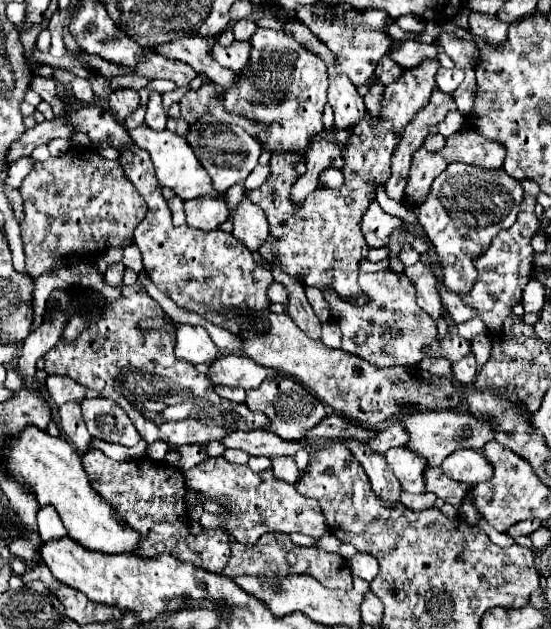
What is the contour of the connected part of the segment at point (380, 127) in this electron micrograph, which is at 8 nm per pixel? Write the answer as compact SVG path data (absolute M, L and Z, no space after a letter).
M425 61L417 67L411 67L397 79L397 83L385 85L383 101L381 101L381 113L377 117L371 117L369 111L365 111L365 117L357 127L349 127L351 139L341 149L343 153L343 175L345 183L339 189L317 189L305 203L295 205L289 199L289 191L293 183L297 181L295 165L305 161L305 155L299 153L273 153L269 167L271 173L267 181L247 191L249 199L259 205L267 219L269 219L269 237L261 245L261 257L269 261L269 265L277 265L287 275L295 277L303 285L317 287L321 291L337 291L341 297L353 297L357 307L365 305L365 295L359 291L357 275L359 275L359 263L367 259L369 245L365 243L365 237L361 233L361 215L365 215L369 201L375 201L377 197L377 185L385 185L389 181L389 163L391 153L395 151L397 143L401 141L401 131L417 115L421 107L429 101L429 95L435 89L435 73L439 69L439 61Z

